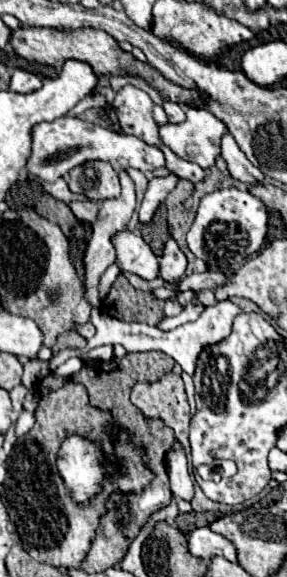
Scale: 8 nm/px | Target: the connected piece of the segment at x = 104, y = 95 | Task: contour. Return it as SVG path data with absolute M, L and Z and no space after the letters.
M97 86L93 92L91 92L87 98L83 98L69 114L71 116L77 116L77 114L81 114L81 112L85 112L85 110L89 110L89 108L103 108L103 106L111 106L111 102L113 102L113 90L111 88L101 88L101 86Z

